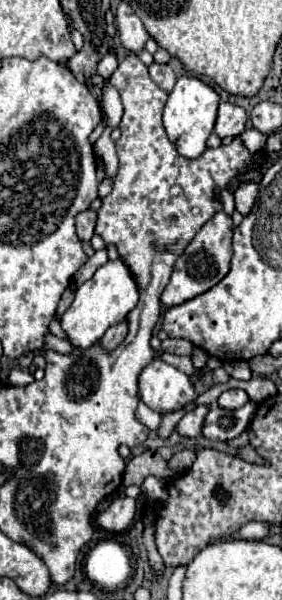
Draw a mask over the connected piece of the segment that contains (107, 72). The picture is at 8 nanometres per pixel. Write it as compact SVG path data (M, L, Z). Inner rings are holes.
M107 52L107 54L105 54L101 60L99 60L99 70L97 70L97 72L99 72L99 74L105 78L105 80L107 80L107 78L109 78L109 76L115 72L117 64L119 64L119 62L117 62L115 54Z

